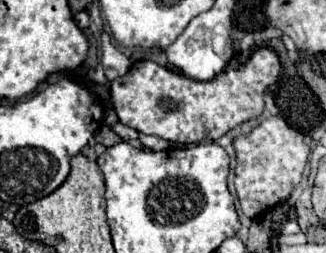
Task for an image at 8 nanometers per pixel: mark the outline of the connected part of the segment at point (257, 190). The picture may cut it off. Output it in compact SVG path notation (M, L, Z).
M272 116L260 122L248 136L234 140L236 148L236 192L240 198L242 212L256 220L274 206L286 202L292 190L302 180L302 170L306 166L310 146L304 142L304 134L292 128L284 118Z

